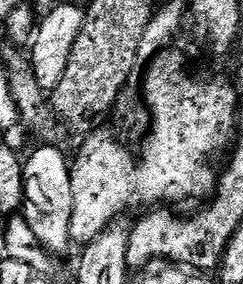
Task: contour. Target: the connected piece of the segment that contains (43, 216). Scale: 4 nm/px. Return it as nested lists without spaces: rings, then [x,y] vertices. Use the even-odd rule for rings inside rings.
[[[40,147],[29,159],[23,160],[24,164],[24,206],[22,216],[34,231],[37,240],[45,250],[53,256],[60,257],[67,247],[70,247],[72,234],[70,233],[70,217],[74,205],[74,193],[72,192],[72,173],[70,170],[69,156],[64,156],[56,147]]]

